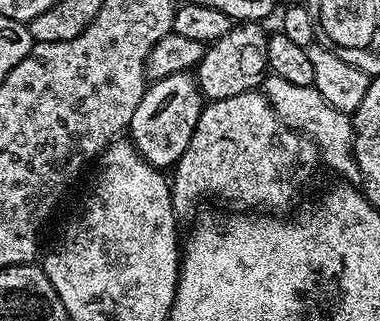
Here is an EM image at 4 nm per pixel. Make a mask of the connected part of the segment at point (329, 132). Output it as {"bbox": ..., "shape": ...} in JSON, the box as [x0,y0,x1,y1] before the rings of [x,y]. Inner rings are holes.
{"bbox":[263,73,361,180],"shape":[[[272,73],[264,76],[263,94],[278,117],[291,130],[317,144],[323,152],[324,166],[326,163],[335,174],[342,175],[345,178],[342,180],[361,179],[361,171],[357,168],[357,160],[353,157],[353,120],[350,115],[335,109],[335,105],[327,105],[327,101],[323,101],[323,93],[319,93],[312,86],[294,85],[291,81]]]}

